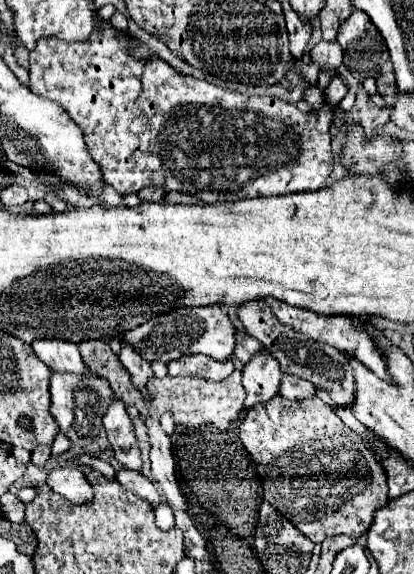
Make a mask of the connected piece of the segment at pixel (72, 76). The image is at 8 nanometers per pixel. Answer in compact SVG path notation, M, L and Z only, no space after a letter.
M106 20L102 22L104 30L94 32L90 42L62 42L58 38L42 38L36 48L30 52L30 84L28 88L38 94L44 96L48 100L58 102L68 116L80 126L80 130L84 132L86 144L90 148L90 156L102 166L102 174L106 178L106 182L118 190L122 196L126 194L136 194L146 186L160 186L166 192L170 190L178 190L178 192L188 192L192 196L198 196L204 204L214 204L214 202L236 202L236 200L244 200L244 198L258 198L258 196L282 196L282 194L294 194L294 192L302 192L302 190L318 190L324 188L328 184L334 160L332 160L332 150L330 150L330 126L334 120L334 110L336 106L330 102L322 102L322 108L318 112L310 110L310 112L300 112L294 104L288 104L280 98L274 96L250 96L250 94L240 94L240 92L232 92L228 88L210 84L208 80L196 80L192 76L184 76L180 72L176 72L168 62L154 58L150 62L140 62L134 60L128 54L128 34L122 34L120 30L112 28Z

